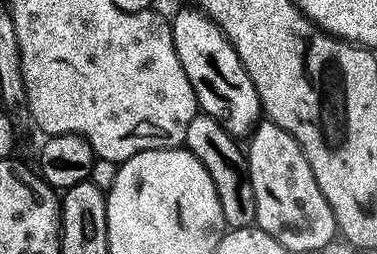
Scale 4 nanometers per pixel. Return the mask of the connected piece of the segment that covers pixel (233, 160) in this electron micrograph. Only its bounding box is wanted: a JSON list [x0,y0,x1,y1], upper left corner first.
[183,112,256,229]

